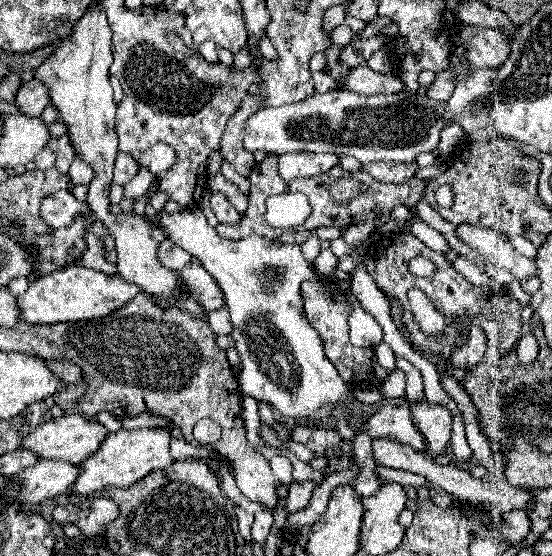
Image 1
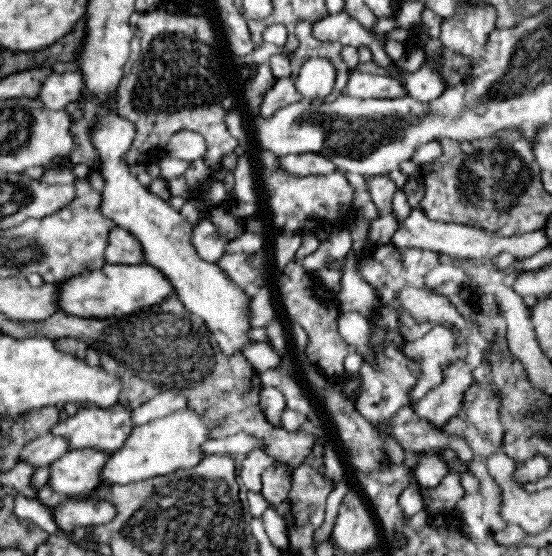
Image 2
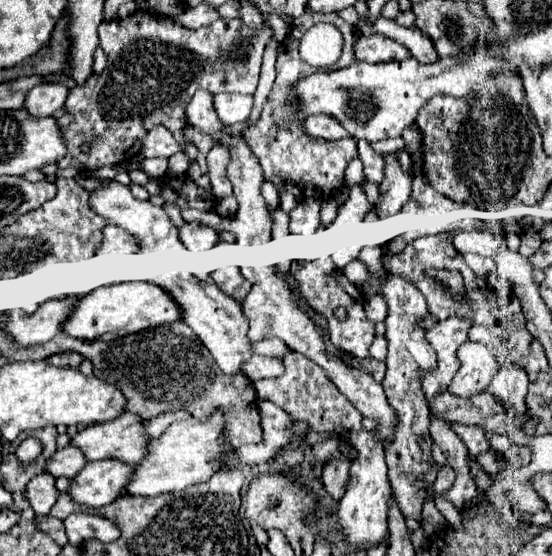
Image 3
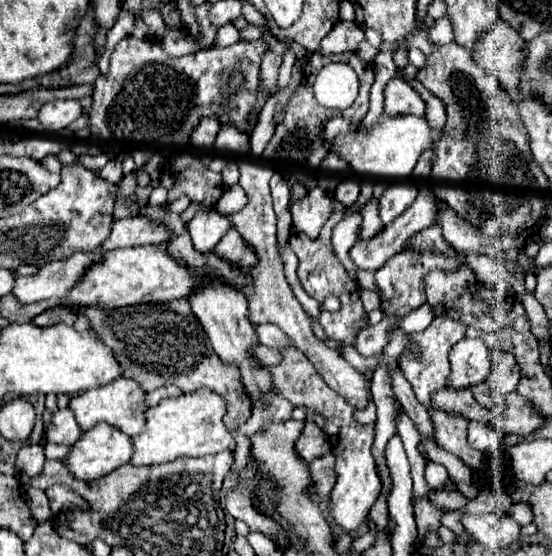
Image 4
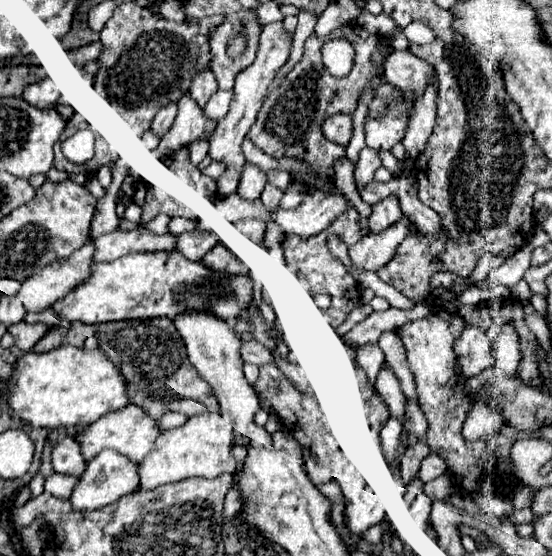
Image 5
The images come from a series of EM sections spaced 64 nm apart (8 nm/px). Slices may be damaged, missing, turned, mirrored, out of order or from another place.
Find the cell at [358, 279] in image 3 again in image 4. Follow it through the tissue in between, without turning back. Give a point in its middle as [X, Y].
[374, 253]

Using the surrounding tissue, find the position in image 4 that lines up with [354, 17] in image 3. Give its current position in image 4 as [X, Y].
[369, 58]

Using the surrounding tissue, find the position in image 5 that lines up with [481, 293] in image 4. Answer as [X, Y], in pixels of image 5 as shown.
[477, 291]

